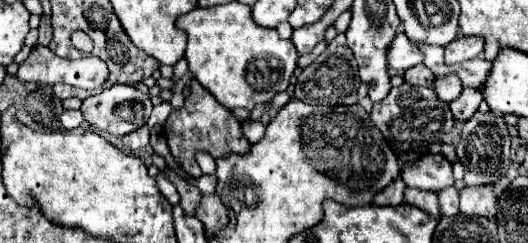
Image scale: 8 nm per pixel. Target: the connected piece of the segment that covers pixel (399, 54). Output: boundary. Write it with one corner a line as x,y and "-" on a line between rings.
398,33
394,37
394,43
390,43
388,47
388,67
402,73
408,67
414,67
418,63
422,63
422,53
418,51
416,45
412,45
404,33

